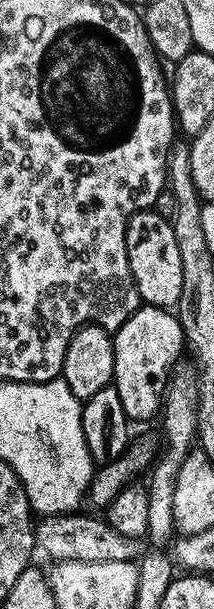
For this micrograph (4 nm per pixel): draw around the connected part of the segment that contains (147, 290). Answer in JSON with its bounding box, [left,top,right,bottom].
[126,209,182,309]

